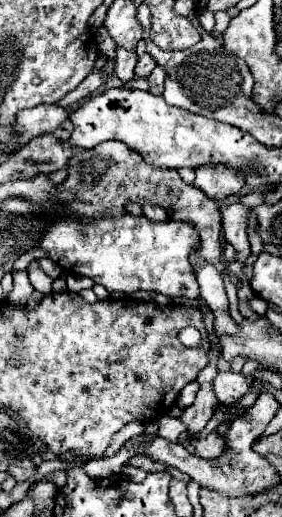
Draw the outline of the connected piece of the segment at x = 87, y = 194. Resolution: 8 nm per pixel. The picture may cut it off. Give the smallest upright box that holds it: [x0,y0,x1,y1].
[56,141,244,323]

